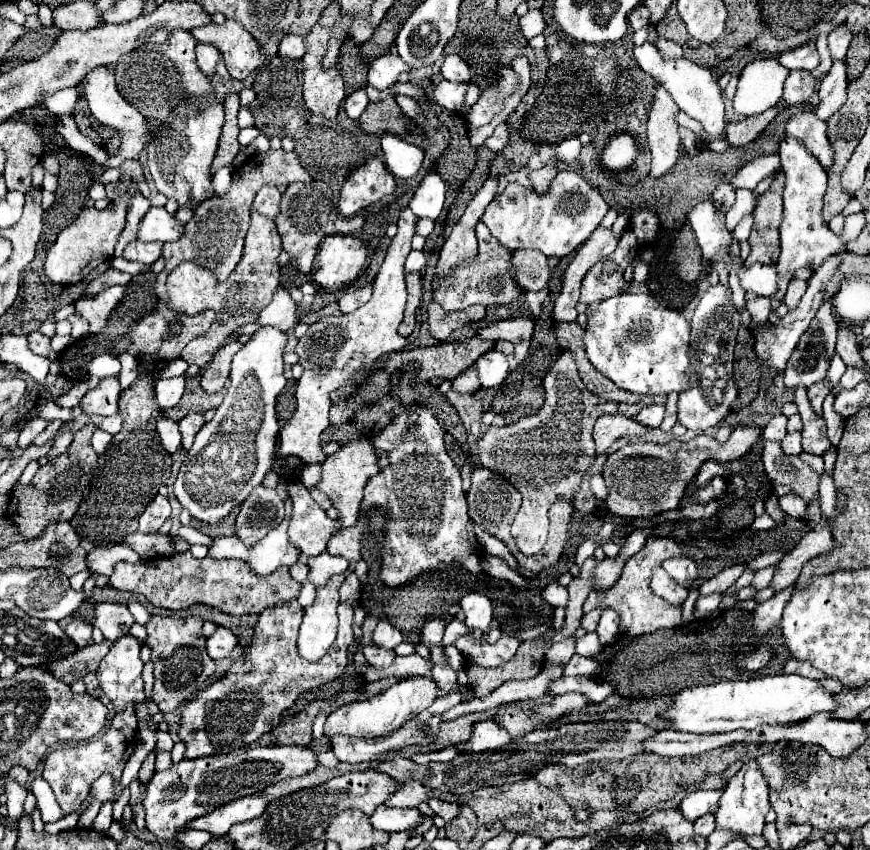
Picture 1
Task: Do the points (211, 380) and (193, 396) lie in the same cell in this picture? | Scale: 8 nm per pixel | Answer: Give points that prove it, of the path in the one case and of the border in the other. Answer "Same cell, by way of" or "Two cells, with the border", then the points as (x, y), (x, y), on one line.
Two cells, with the border (200, 374), (200, 385), (206, 393), (219, 393), (221, 390), (224, 389)

